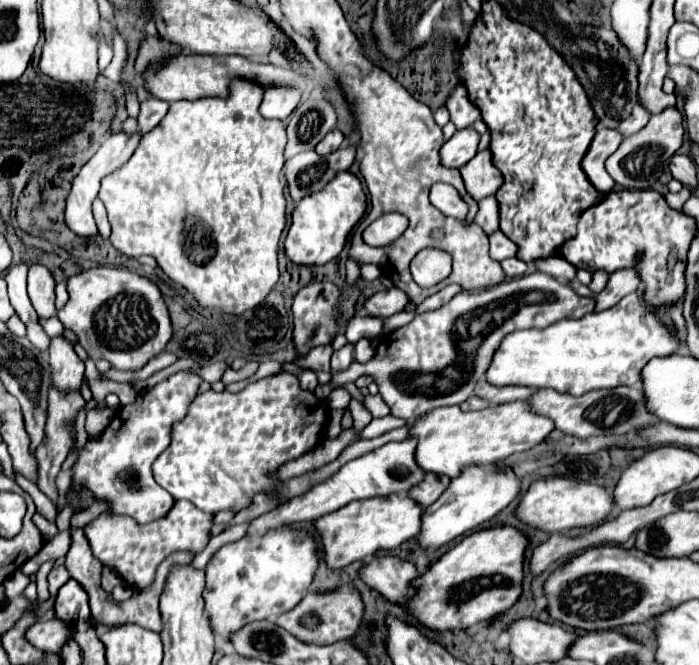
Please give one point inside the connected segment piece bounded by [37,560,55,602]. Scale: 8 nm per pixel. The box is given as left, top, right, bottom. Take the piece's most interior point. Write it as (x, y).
(42, 593)

